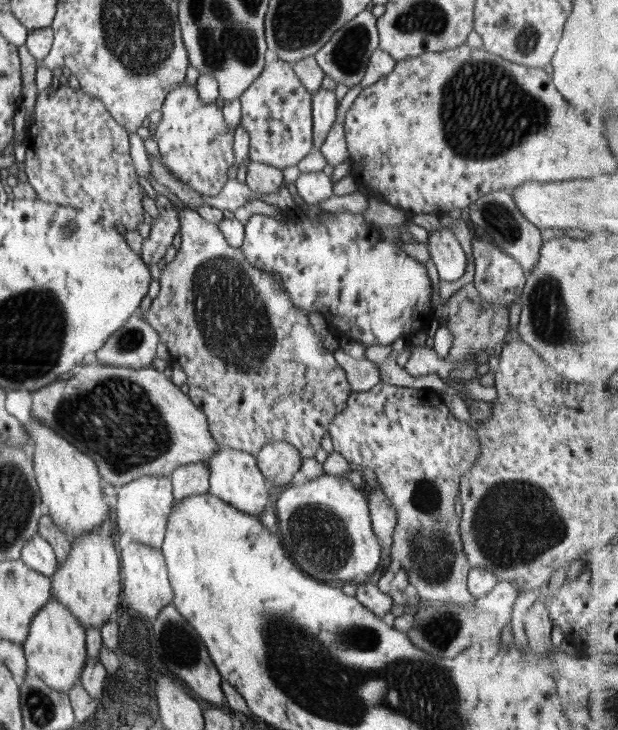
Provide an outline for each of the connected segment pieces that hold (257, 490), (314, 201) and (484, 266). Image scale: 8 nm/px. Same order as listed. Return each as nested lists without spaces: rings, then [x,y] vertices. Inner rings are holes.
[[[219,447],[212,454],[208,464],[210,464],[210,494],[223,500],[226,504],[230,504],[230,506],[234,506],[236,510],[242,510],[250,516],[260,518],[260,515],[266,510],[266,504],[268,504],[268,489],[270,487],[258,469],[257,458],[254,455],[242,452],[242,450]]]
[[[320,172],[301,173],[295,182],[297,194],[307,205],[323,205],[333,195],[333,182]]]
[[[476,235],[472,240],[474,256],[473,284],[478,294],[490,304],[509,306],[521,297],[527,275],[522,266],[498,246]]]

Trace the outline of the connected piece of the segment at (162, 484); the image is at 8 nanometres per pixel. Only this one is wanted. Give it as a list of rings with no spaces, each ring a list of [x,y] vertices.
[[[149,475],[119,486],[114,510],[120,532],[120,548],[124,549],[136,542],[154,549],[161,549],[165,540],[168,517],[173,510],[174,502],[173,484],[170,477]]]

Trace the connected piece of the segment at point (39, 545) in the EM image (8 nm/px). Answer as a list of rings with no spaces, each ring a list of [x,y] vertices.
[[[36,533],[22,548],[20,559],[32,570],[44,576],[51,577],[57,570],[57,558],[52,546]]]

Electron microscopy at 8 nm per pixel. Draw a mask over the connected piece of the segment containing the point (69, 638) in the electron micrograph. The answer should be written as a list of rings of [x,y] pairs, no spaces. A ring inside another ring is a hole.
[[[53,595],[30,622],[23,648],[28,670],[38,674],[46,686],[58,692],[68,692],[76,684],[88,659],[86,629]]]

